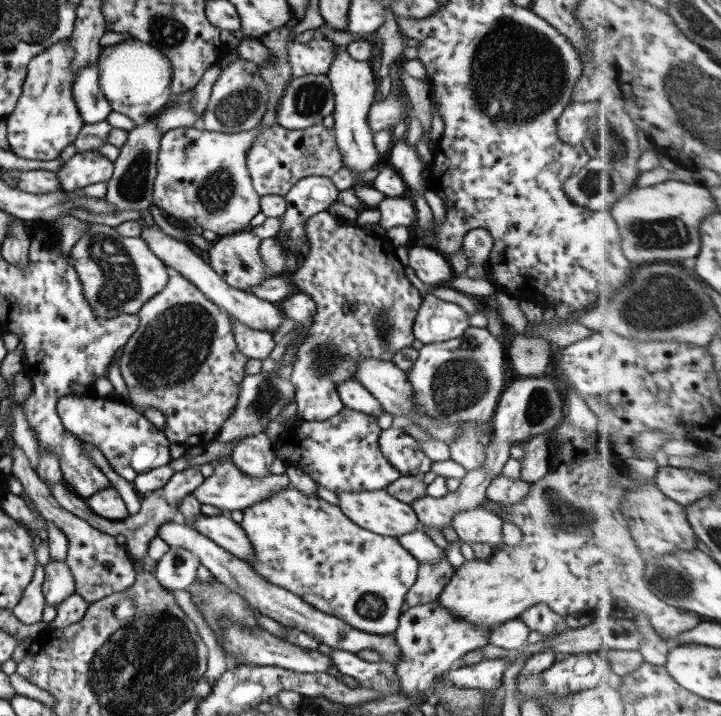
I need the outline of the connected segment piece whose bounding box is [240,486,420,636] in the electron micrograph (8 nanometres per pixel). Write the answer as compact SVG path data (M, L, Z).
M294 488L286 489L253 504L243 511L240 527L253 544L251 567L266 582L284 588L311 604L316 610L344 620L370 634L392 635L399 625L400 607L408 590L416 583L419 560L409 553L397 537L382 536L356 526L340 507L316 495L306 496Z

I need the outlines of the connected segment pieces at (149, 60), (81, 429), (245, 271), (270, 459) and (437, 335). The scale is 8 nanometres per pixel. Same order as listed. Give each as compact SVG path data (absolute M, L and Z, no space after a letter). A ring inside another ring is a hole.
M129 39L110 48L101 48L97 69L100 90L109 100L112 111L128 116L136 125L146 124L171 103L171 62L147 43Z
M97 395L77 397L62 396L58 399L57 411L66 430L76 435L81 441L96 447L116 474L132 484L143 474L161 468L171 462L170 441L164 431L158 429L144 413L138 412L131 405L118 399L103 398Z
M251 228L245 229L232 235L220 236L217 241L212 242L208 250L209 265L234 288L251 292L254 285L264 282L270 276L265 274L265 264L258 253L260 237L252 233Z
M265 432L239 440L235 446L229 459L242 474L250 478L272 476L270 468L276 458L274 444Z
M427 294L415 318L415 339L425 345L458 338L470 327L468 315L458 304Z

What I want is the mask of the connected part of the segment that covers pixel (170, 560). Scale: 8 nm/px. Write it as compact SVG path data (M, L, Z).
M168 546L156 563L157 582L164 589L183 591L195 583L201 565L194 552L176 546Z

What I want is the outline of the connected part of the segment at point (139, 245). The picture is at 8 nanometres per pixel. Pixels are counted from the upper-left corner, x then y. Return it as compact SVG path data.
M90 224L86 233L72 247L69 257L83 284L83 293L86 300L90 303L93 311L104 318L123 314L137 314L147 300L166 288L170 280L168 266L148 249L148 245L141 237L122 236L118 234L116 228L107 225Z

